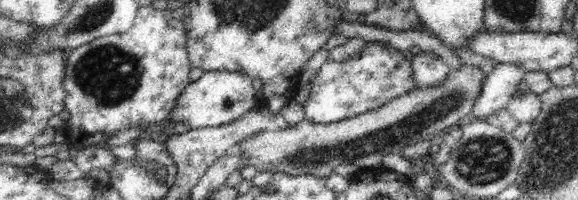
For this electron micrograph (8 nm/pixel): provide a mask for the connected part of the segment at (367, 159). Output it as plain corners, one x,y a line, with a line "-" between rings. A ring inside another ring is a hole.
464,63
460,69
450,71
446,79
434,87
415,87
407,94
392,99
378,109
356,117
320,125
304,118
286,129
272,127
258,131
244,139
232,150
242,154
240,168
252,165
257,171
278,171
286,175
315,175
330,177
341,163
355,163
359,169
381,165
382,155
399,153
401,149
429,138
435,133
444,133
452,125
460,125
471,117
471,109
478,99
486,71

